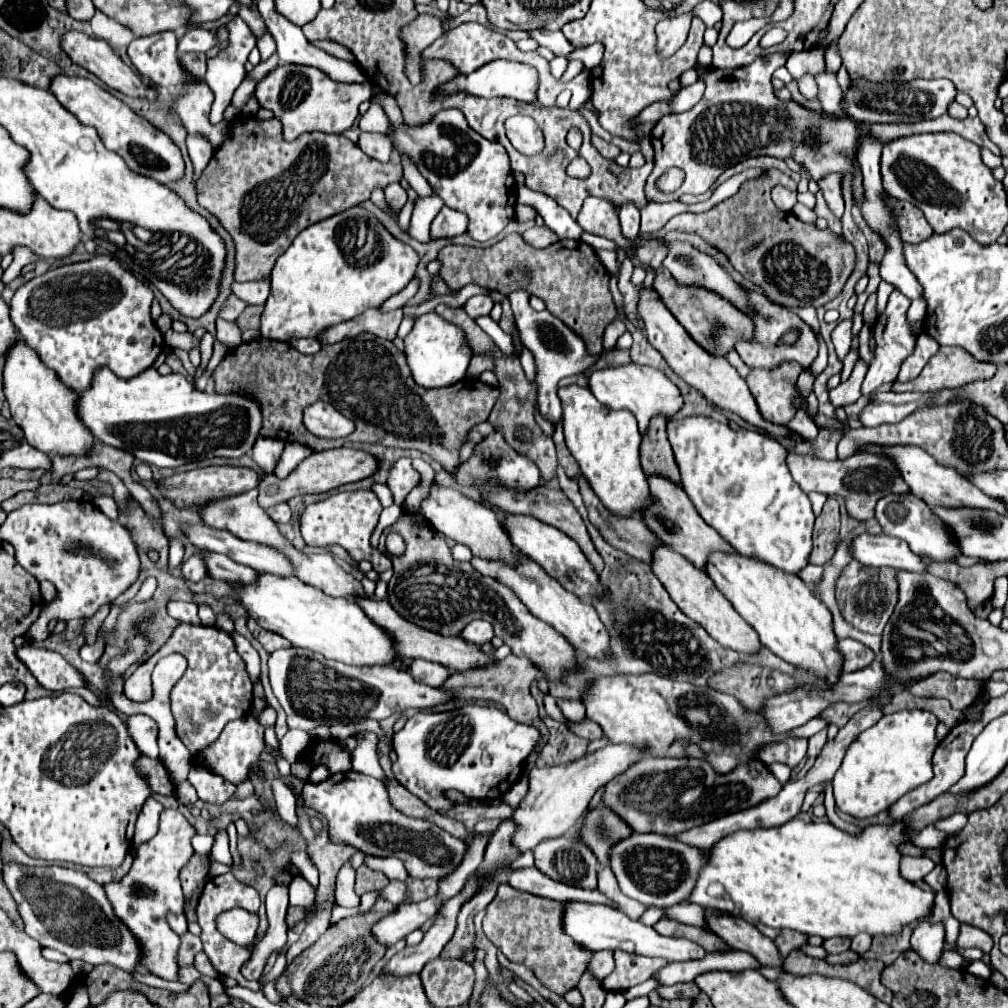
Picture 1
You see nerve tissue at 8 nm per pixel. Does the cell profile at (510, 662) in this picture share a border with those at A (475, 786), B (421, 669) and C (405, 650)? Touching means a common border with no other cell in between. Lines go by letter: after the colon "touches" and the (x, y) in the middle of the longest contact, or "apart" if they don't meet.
A: touches (522, 724)
B: touches (446, 679)
C: touches (477, 668)

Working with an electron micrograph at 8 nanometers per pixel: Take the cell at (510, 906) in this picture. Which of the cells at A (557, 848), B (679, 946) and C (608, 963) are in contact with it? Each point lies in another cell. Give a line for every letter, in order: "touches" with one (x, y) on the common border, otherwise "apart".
A: apart
B: touches (563, 922)
C: touches (589, 960)

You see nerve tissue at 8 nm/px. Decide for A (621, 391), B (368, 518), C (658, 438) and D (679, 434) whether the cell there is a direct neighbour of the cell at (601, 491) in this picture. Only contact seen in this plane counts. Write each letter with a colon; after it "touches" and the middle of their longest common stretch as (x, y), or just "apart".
A: touches (616, 409)
B: apart
C: touches (639, 458)
D: apart

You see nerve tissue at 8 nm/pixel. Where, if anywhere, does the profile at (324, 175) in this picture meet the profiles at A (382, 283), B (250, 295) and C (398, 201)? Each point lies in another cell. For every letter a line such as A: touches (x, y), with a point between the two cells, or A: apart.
A: touches (306, 228)
B: touches (251, 280)
C: touches (390, 183)

